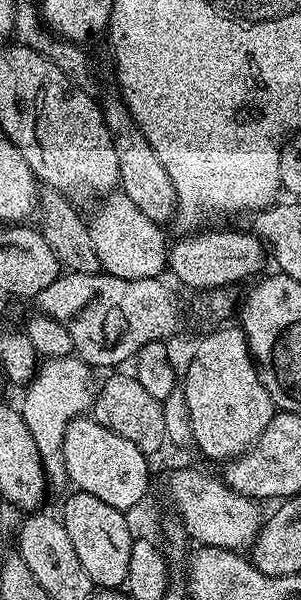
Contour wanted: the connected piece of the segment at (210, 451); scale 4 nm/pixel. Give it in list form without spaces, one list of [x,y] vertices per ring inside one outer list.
[[[219,326],[208,332],[211,333],[196,346],[195,353],[187,364],[187,373],[184,376],[182,373],[181,387],[185,406],[189,406],[189,426],[194,447],[199,447],[200,454],[211,460],[226,462],[234,460],[255,445],[265,426],[269,426],[269,422],[274,418],[277,409],[269,398],[269,390],[265,390],[265,386],[259,381],[259,369],[242,328]]]

